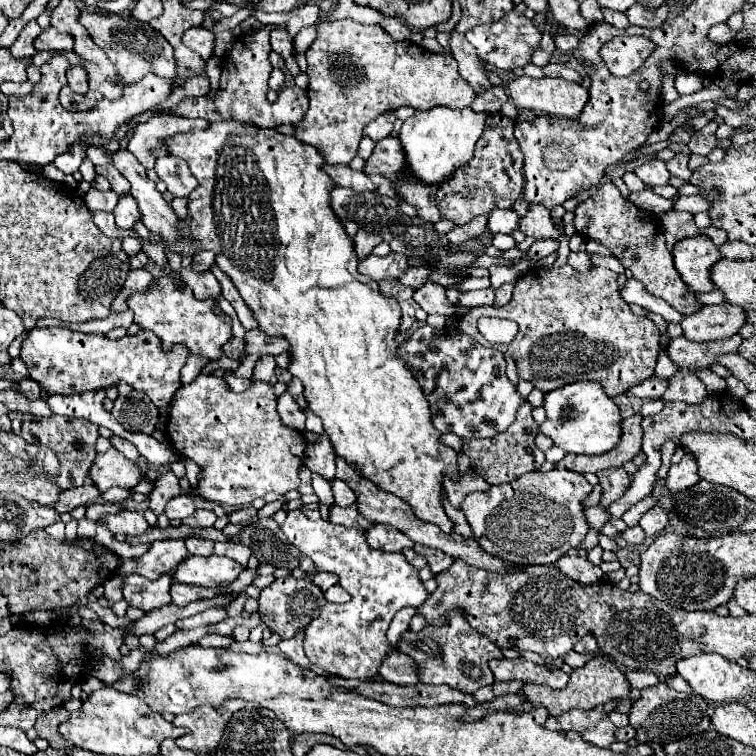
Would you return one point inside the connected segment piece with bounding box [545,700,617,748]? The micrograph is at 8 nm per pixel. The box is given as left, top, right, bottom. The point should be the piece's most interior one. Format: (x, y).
(594, 725)

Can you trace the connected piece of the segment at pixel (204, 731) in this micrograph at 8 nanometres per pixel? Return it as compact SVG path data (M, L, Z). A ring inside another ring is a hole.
M201 704L191 712L175 716L175 726L187 728L187 734L179 736L175 742L195 754L213 752L223 734L223 718L209 704Z

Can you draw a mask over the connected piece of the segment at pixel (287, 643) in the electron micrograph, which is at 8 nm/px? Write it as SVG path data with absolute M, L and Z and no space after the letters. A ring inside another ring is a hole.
M301 630L293 638L281 640L277 646L285 654L285 658L289 658L291 662L295 662L297 666L303 666L303 668L309 668L311 666L311 662L307 660L303 649L303 632Z

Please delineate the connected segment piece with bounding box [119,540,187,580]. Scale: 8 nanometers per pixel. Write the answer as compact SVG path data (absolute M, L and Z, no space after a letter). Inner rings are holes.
M161 540L153 542L151 550L141 558L127 558L119 564L119 574L141 574L149 580L159 578L173 570L181 560L187 558L187 548L183 540Z

